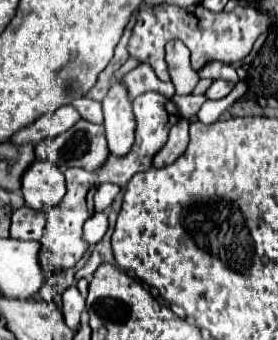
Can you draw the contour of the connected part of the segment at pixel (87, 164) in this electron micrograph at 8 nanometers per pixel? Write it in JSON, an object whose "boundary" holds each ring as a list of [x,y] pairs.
{"boundary":[[[80,119],[60,139],[62,139],[62,147],[58,149],[58,159],[54,161],[60,167],[82,167],[86,171],[94,171],[108,155],[108,145],[106,145],[106,137],[104,137],[104,127],[102,125],[94,125],[90,121]]]}

